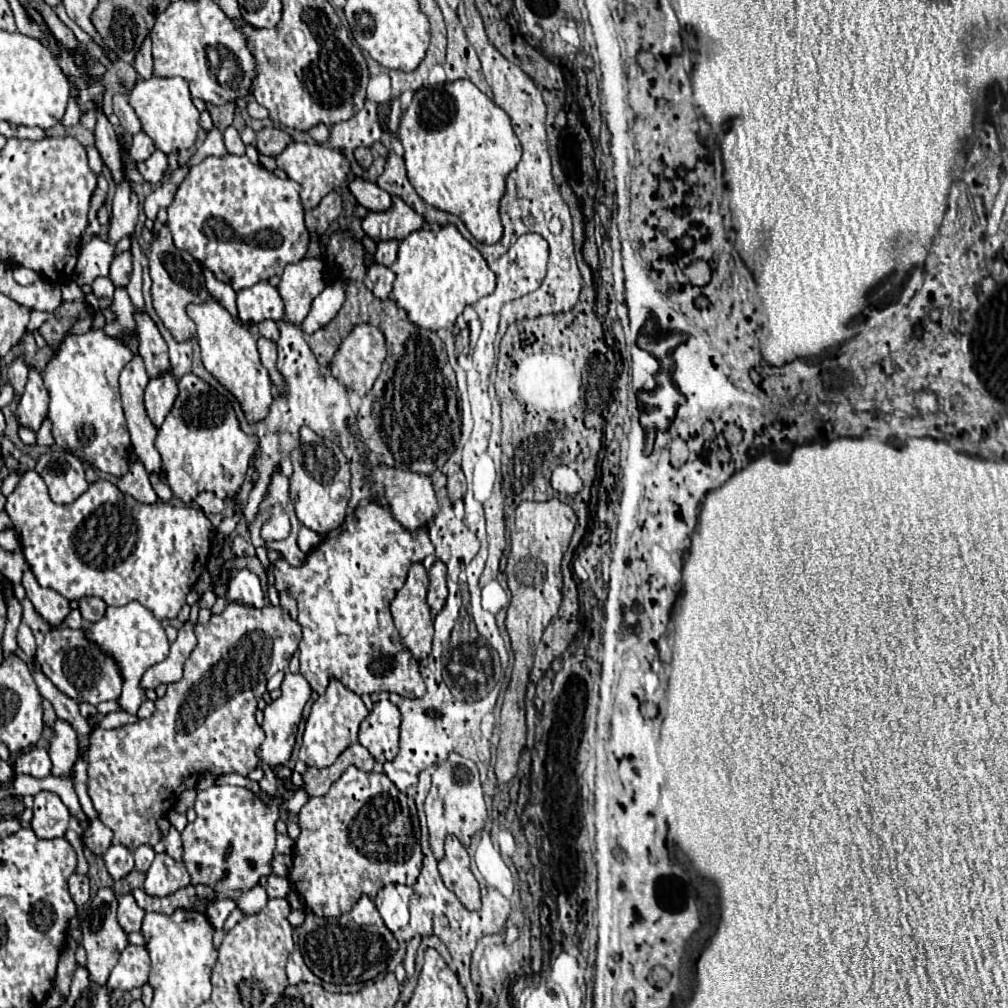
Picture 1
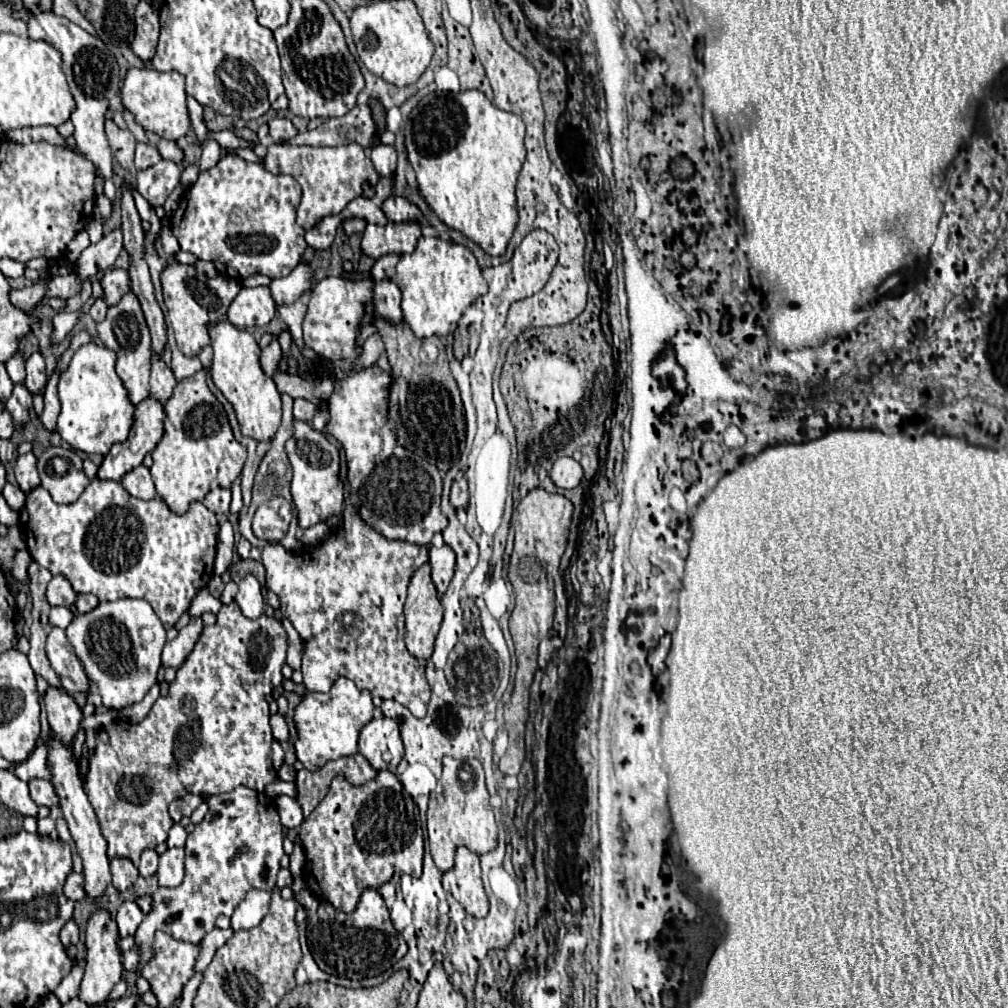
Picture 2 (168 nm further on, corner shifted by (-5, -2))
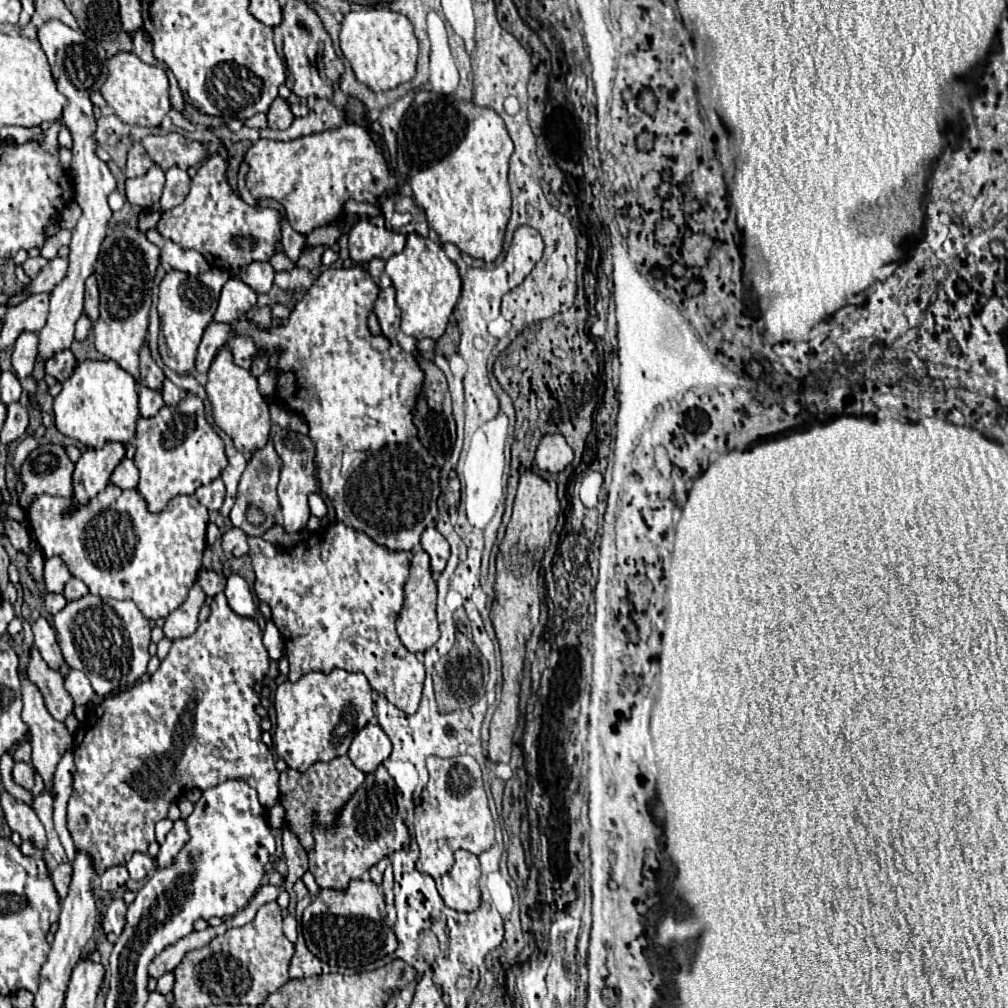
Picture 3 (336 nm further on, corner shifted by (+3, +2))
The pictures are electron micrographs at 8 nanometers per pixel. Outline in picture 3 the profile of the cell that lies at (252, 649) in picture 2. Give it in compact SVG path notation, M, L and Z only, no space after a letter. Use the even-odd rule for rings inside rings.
M218 593L212 603L212 613L210 617L198 625L196 633L190 635L190 637L184 637L184 639L176 639L172 641L172 647L170 647L170 653L168 657L160 663L158 671L146 681L146 683L136 683L132 685L130 689L126 691L120 691L118 695L106 699L102 705L98 705L98 709L94 711L90 723L84 723L84 727L78 727L78 731L74 733L74 759L76 759L76 773L74 773L74 791L72 791L72 797L68 801L68 829L72 833L72 839L74 839L74 845L80 849L80 851L86 851L90 857L92 857L92 863L94 863L94 869L98 875L102 875L108 867L112 865L124 865L130 861L132 853L136 851L142 851L146 853L148 851L148 845L150 841L154 839L154 825L160 821L160 819L166 819L168 817L168 809L170 805L182 795L186 793L188 789L208 789L208 787L214 787L214 785L220 785L228 779L244 779L250 787L254 787L258 791L258 799L262 803L262 807L270 809L272 805L276 805L278 801L278 777L280 777L280 771L276 769L274 765L274 759L272 759L272 751L262 743L262 729L260 729L260 715L256 713L256 705L260 705L260 697L256 695L254 691L254 685L258 681L262 681L268 673L268 665L270 665L270 657L268 657L268 651L262 643L262 629L258 627L258 623L254 619L246 619L246 617L240 617L236 615L230 605L226 603L226 595L224 593Z

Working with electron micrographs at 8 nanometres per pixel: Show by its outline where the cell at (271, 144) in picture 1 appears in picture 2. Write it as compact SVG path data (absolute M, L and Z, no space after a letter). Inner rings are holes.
M274 117L272 121L268 121L268 125L270 125L270 135L272 135L272 139L274 139L276 143L290 141L290 139L298 133L298 129L296 129L296 127L292 125L292 121L286 119L286 117Z

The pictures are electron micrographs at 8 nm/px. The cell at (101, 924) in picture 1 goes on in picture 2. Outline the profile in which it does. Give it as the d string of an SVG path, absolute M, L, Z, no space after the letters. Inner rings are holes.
M98 911L90 917L88 929L86 929L86 949L88 949L86 971L78 993L80 1001L88 1005L106 1005L112 987L120 981L120 975L122 975L122 957L118 951L118 939L120 939L118 927L108 911Z

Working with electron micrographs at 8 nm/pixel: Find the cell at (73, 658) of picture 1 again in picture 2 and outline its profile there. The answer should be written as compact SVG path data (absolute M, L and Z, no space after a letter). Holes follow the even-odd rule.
M52 627L48 633L46 641L46 655L50 659L52 669L56 671L62 687L74 695L78 691L88 691L90 689L90 679L86 677L86 671L80 663L80 659L74 655L64 629Z

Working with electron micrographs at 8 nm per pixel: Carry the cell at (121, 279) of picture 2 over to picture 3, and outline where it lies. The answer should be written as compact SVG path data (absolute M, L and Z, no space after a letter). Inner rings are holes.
M90 275L86 279L86 301L84 301L84 313L96 321L98 319L98 303L100 303L100 295L98 295L98 283L96 277Z

